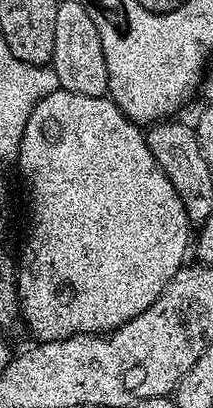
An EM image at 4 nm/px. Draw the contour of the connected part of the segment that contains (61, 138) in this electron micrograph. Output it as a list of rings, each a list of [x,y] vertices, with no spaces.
[[[58,89],[50,92],[45,99],[34,108],[25,131],[22,132],[18,165],[28,177],[28,194],[32,197],[32,223],[28,226],[28,239],[24,242],[24,251],[18,257],[16,268],[16,291],[20,294],[20,309],[23,321],[28,321],[28,330],[33,334],[36,342],[53,342],[69,338],[75,334],[103,334],[116,330],[122,324],[134,320],[170,284],[180,267],[185,265],[184,253],[190,250],[190,223],[186,216],[186,208],[182,208],[182,200],[178,200],[178,192],[174,184],[162,172],[158,160],[150,152],[144,139],[144,130],[137,123],[132,122],[116,107],[111,97],[105,96],[78,96],[78,92]]]

